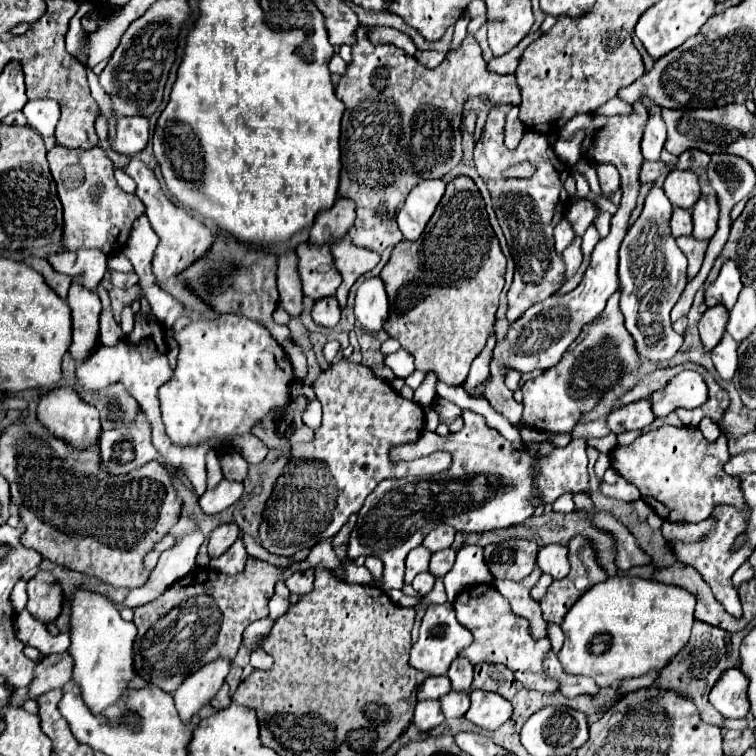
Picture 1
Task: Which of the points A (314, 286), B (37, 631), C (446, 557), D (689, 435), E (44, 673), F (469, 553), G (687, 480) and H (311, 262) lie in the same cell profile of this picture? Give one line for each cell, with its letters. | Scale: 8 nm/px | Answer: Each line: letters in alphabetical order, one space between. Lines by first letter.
A H
B
C
D G
E
F

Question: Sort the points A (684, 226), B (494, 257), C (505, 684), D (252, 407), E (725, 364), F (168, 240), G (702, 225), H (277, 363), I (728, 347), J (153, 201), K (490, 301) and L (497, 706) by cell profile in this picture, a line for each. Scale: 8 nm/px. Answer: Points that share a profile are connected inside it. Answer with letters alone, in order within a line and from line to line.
A
B K
C
D H
E I
F J
G
L

